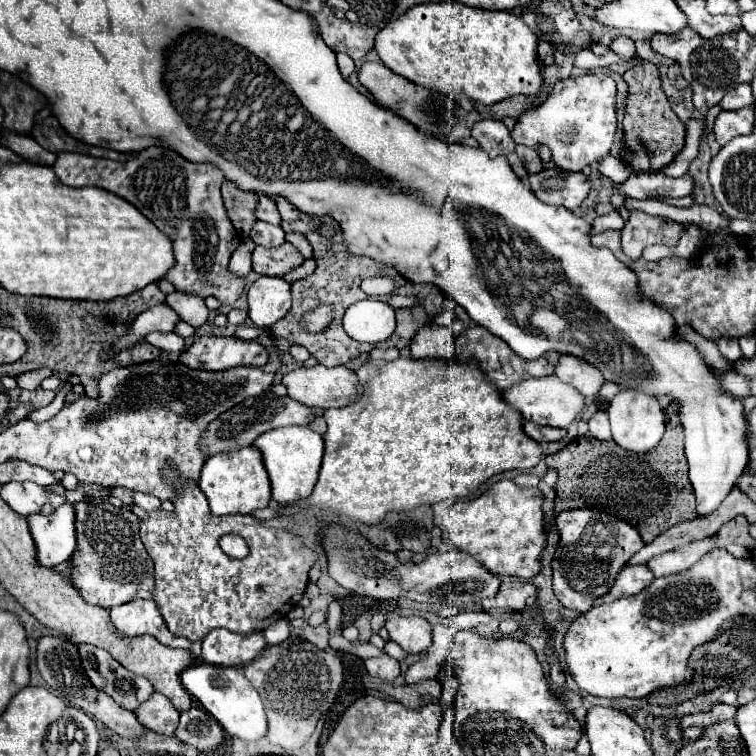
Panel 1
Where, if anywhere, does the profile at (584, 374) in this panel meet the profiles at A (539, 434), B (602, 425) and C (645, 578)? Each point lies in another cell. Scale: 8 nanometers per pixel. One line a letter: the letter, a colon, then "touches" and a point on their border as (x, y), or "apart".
A: apart
B: apart
C: apart

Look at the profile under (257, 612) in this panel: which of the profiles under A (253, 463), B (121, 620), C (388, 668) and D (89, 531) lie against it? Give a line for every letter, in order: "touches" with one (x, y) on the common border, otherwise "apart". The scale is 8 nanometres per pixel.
A: touches (210, 509)
B: touches (166, 623)
C: apart
D: touches (148, 556)

